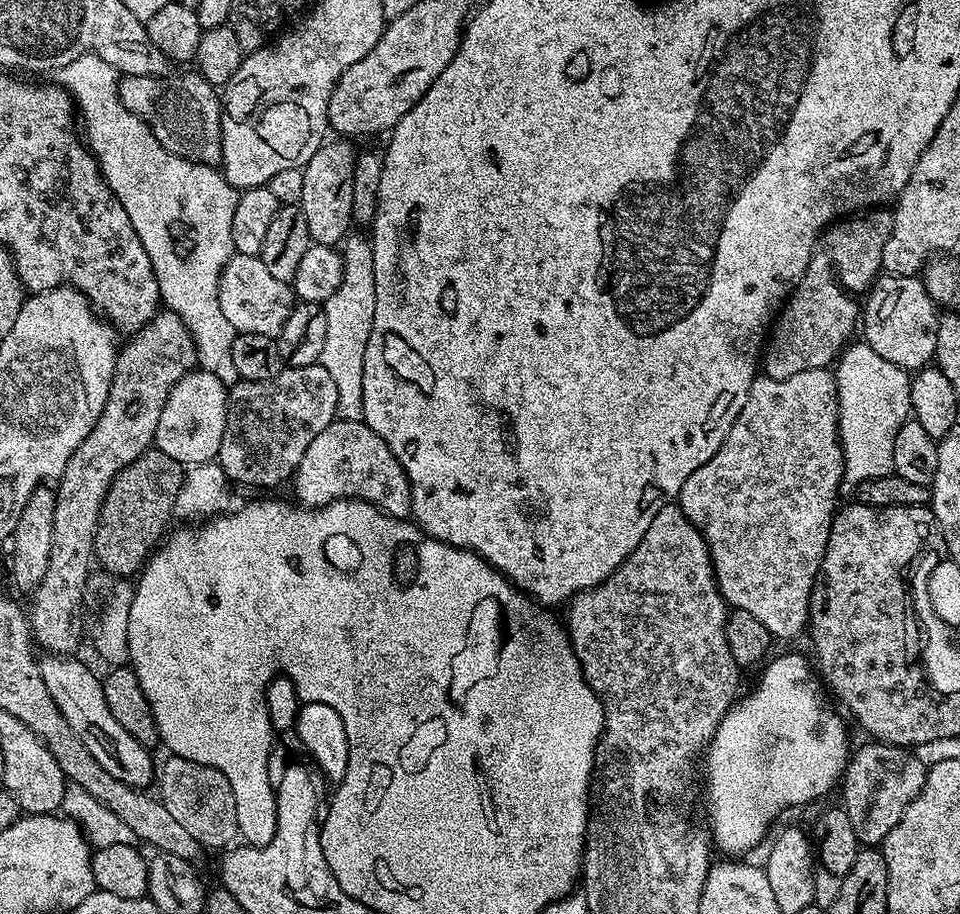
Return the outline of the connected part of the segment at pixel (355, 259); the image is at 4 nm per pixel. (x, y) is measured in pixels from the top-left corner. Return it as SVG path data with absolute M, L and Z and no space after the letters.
M349 235L342 244L344 270L342 286L330 294L323 304L326 314L326 343L318 361L326 366L338 386L338 416L341 420L359 420L362 410L362 374L366 362L366 346L370 342L370 330L374 326L374 254L367 235Z

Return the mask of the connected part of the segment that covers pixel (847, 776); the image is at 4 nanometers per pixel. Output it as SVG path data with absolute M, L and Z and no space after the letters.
M868 742L851 753L848 766L844 770L842 807L854 826L854 834L861 845L883 845L886 834L902 822L902 814L914 798L923 790L928 777L928 768L917 758L915 751L898 748L894 744Z

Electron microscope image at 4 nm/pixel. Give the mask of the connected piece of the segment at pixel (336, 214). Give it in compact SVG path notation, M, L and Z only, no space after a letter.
M332 138L320 145L318 150L314 150L314 158L306 162L300 176L300 197L298 203L302 214L306 214L306 230L310 230L310 238L314 244L326 244L336 246L349 235L353 227L352 218L352 164L354 161L354 151L347 139Z

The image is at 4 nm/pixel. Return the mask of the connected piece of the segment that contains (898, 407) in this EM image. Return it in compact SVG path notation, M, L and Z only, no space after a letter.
M852 342L840 353L834 375L836 393L840 398L844 484L855 486L870 478L889 475L894 462L894 438L898 438L898 430L902 430L912 411L909 373L894 366L894 362L886 362L886 358L882 358L882 354L877 354L868 344Z

